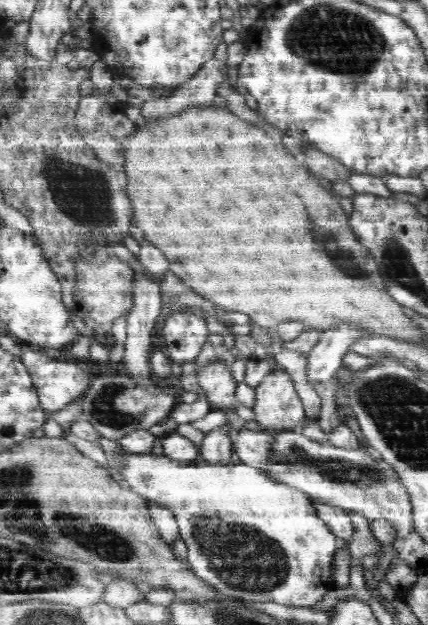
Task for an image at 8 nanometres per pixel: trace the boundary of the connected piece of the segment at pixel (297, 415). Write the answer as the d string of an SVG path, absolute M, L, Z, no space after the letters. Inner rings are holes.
M273 371L255 388L254 426L269 430L293 429L306 415L287 371Z

